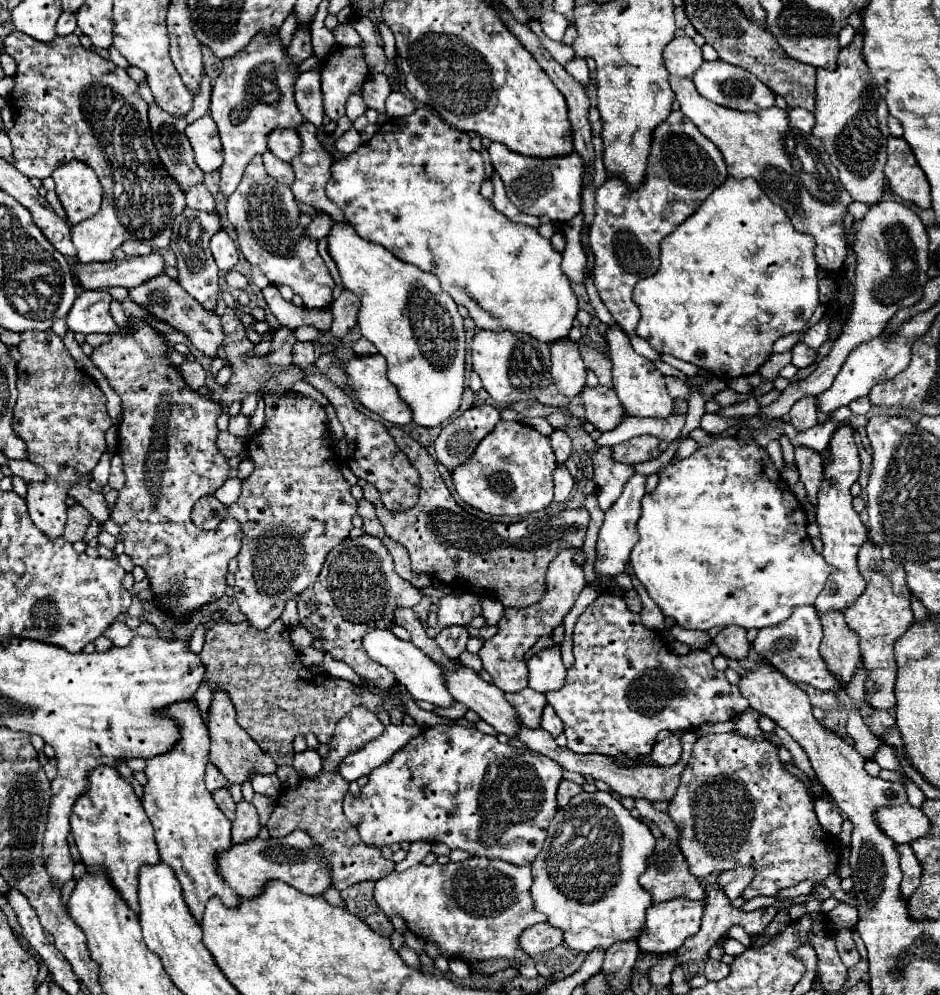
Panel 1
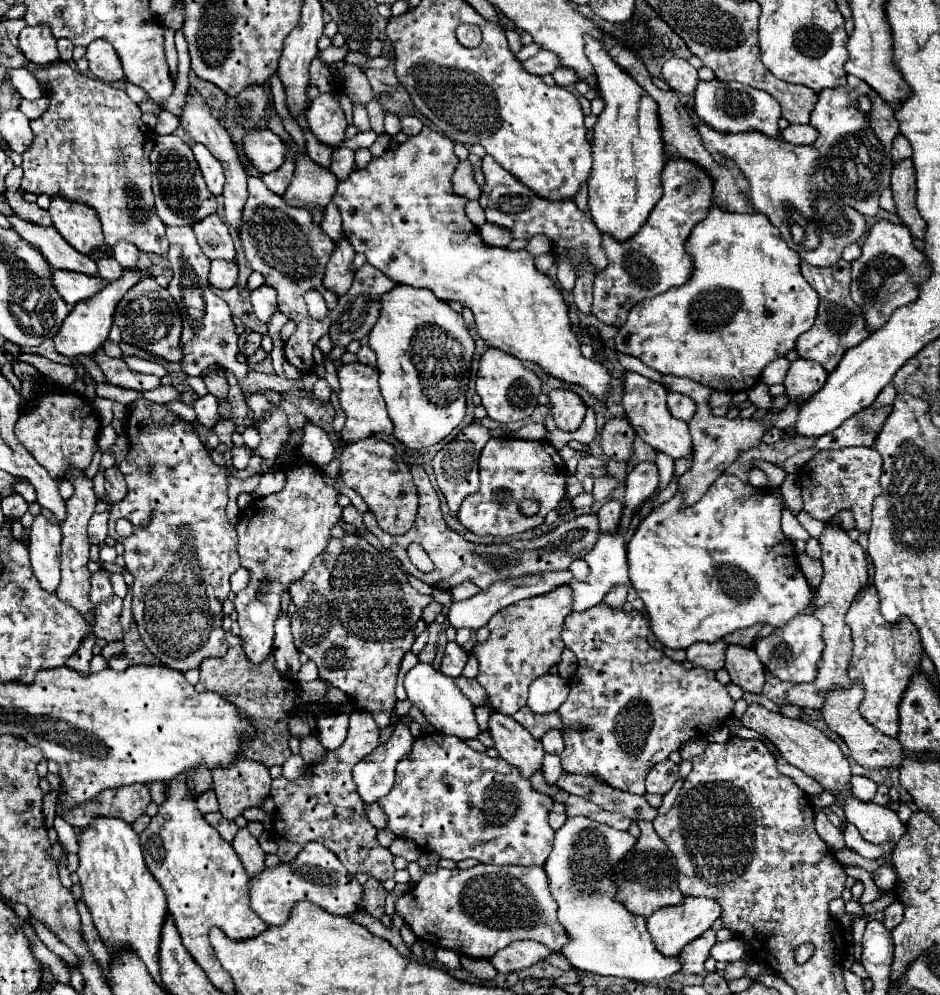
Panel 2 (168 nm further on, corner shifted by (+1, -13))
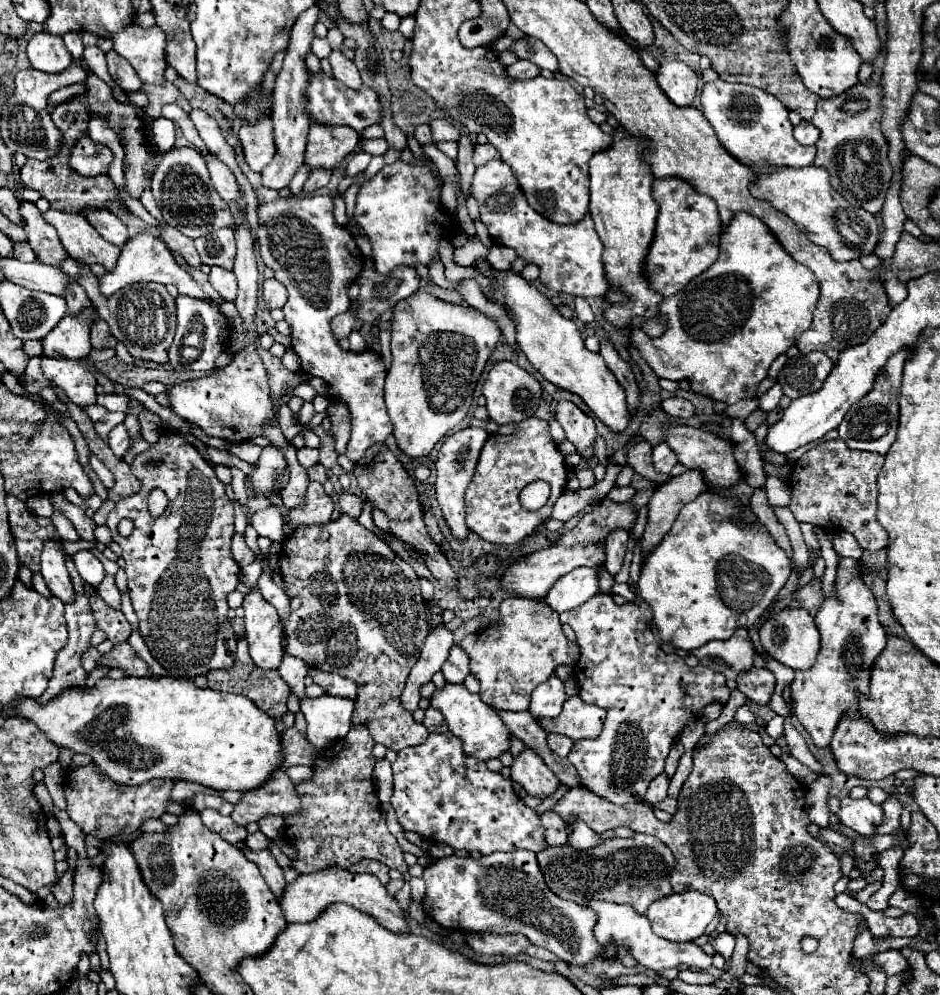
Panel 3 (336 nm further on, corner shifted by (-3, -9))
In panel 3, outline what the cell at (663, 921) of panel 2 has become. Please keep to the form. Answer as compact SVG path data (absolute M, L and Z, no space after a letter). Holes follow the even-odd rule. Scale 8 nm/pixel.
M687 891L687 893L671 893L667 895L663 901L655 901L651 903L649 911L647 911L647 917L653 925L653 931L667 939L667 941L677 941L677 943L683 943L683 941L693 941L697 937L701 937L705 933L705 927L719 915L719 909L717 909L717 903L705 895L705 893L697 893L697 891Z

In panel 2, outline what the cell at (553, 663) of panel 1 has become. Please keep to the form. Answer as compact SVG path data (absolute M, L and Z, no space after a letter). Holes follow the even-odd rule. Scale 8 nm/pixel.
M541 675L531 683L527 706L535 713L551 713L565 703L569 695L569 681L559 675Z

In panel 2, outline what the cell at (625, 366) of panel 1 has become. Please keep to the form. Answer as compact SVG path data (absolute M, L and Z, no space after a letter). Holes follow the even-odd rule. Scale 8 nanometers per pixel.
M625 371L623 373L623 399L621 405L625 409L627 421L631 423L631 427L635 429L635 433L649 443L653 449L667 453L673 459L685 457L691 453L691 435L689 435L689 427L685 421L675 419L669 409L667 409L667 389L657 383L651 381L639 373L633 371Z

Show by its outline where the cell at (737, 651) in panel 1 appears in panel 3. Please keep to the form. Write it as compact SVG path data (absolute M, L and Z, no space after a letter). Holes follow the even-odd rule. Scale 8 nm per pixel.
M751 669L745 675L739 675L737 689L753 703L767 705L775 691L775 675L769 669Z

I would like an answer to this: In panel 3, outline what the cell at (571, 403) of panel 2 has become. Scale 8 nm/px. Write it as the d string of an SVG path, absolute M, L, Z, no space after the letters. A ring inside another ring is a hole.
M561 401L557 403L555 409L555 419L561 423L567 439L575 445L577 453L589 461L595 457L595 423L589 415L585 415L577 405L573 405L571 401Z

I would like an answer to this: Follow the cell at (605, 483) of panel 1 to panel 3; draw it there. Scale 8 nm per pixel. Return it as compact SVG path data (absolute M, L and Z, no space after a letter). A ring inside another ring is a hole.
M617 529L613 533L609 533L609 537L605 539L607 543L607 561L605 561L605 569L615 575L621 571L623 567L623 559L625 559L625 551L627 551L627 541L629 541L629 533L625 529Z

